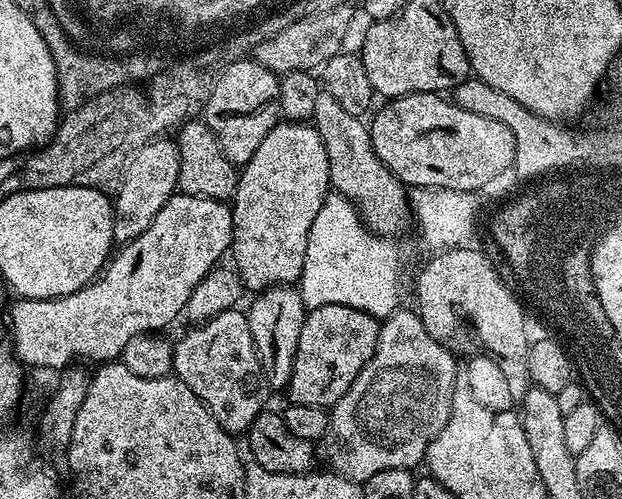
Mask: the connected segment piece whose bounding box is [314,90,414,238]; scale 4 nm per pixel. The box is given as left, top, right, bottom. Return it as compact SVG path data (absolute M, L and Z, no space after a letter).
M324 90L314 102L314 127L322 138L322 146L326 146L326 162L330 166L329 185L356 207L360 219L364 221L364 227L375 232L377 236L389 238L399 237L399 232L406 231L408 224L410 228L414 219L412 207L409 204L409 189L375 153L374 146L371 144L369 125L361 117L350 114L337 98L332 97L328 91Z

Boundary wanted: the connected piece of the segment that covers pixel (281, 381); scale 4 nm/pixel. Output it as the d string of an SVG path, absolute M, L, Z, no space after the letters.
M292 286L266 288L263 292L251 297L252 305L246 308L250 322L250 334L254 338L256 353L262 366L262 374L266 378L269 389L287 389L290 374L294 370L294 354L298 350L298 334L302 334L302 326L306 309L304 299Z

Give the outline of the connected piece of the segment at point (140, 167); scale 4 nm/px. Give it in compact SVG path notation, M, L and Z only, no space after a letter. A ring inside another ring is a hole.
M157 138L151 140L146 146L142 146L132 156L132 161L124 167L124 174L120 177L120 189L114 194L114 241L117 245L129 244L138 234L158 218L158 210L166 206L166 202L172 197L178 188L178 170L180 169L180 151L176 149L175 143L168 138Z

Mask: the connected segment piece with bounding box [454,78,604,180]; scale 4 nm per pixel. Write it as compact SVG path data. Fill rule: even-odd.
M475 78L464 80L458 85L454 90L454 103L462 110L494 118L510 128L514 134L514 172L524 180L556 172L559 168L575 169L582 160L596 156L596 152L604 148L604 136L572 136L572 132L560 132L560 122L547 120L545 116L535 116L526 110L526 106L514 102L514 98L502 94L502 90L494 90L494 86Z

